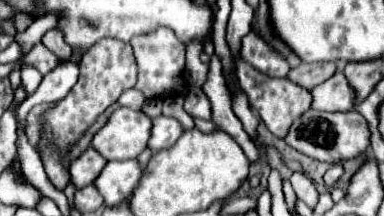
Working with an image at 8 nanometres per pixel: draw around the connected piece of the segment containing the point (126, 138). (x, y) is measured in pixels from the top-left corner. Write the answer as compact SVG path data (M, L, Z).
M118 108L94 134L90 146L106 160L130 160L144 150L150 118L144 112Z

